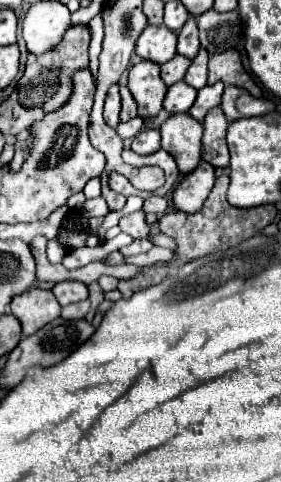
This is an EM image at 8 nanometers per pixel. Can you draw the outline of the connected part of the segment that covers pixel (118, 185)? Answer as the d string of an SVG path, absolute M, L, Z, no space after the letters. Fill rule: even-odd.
M111 173L111 177L109 177L109 187L111 187L113 191L125 195L125 197L129 197L129 195L139 195L139 197L147 199L147 197L151 195L151 193L147 193L147 191L137 191L137 189L133 189L131 183L129 183L123 175L119 175L119 173Z

